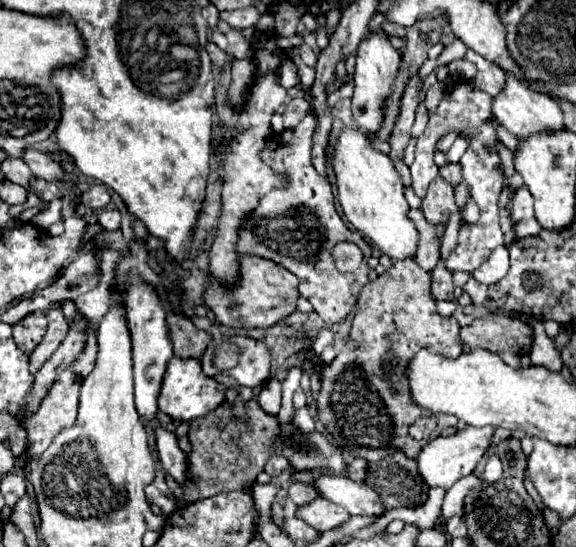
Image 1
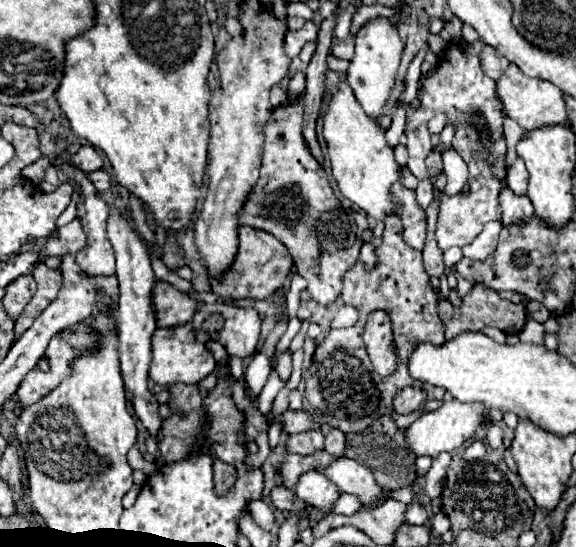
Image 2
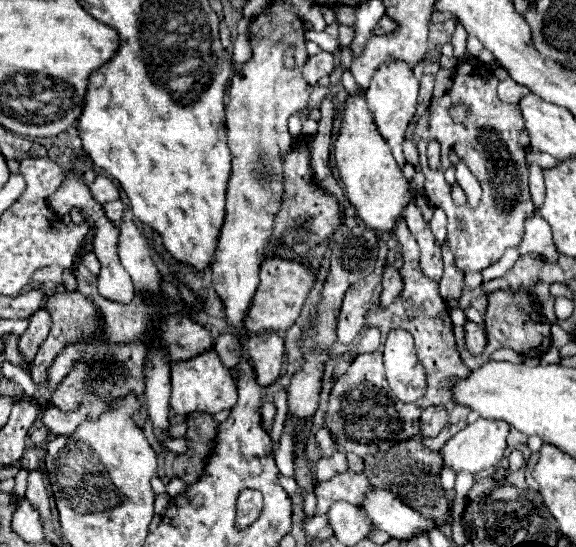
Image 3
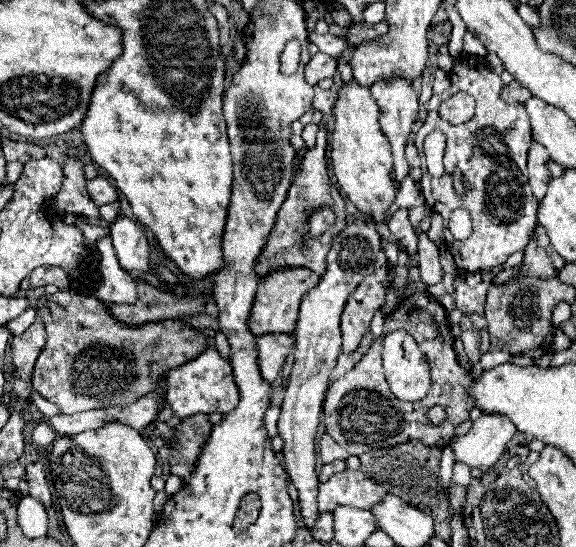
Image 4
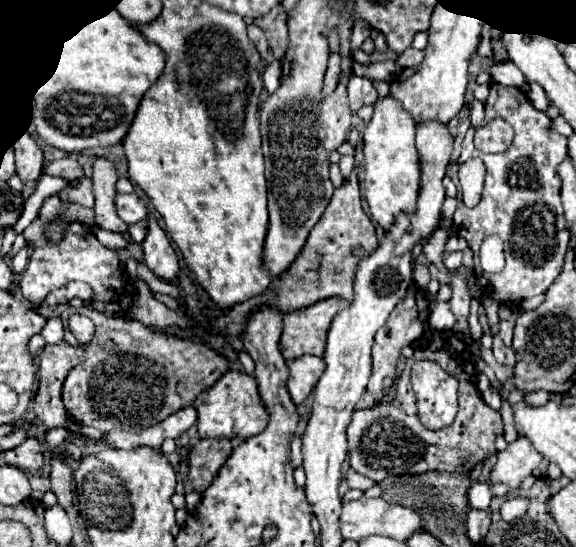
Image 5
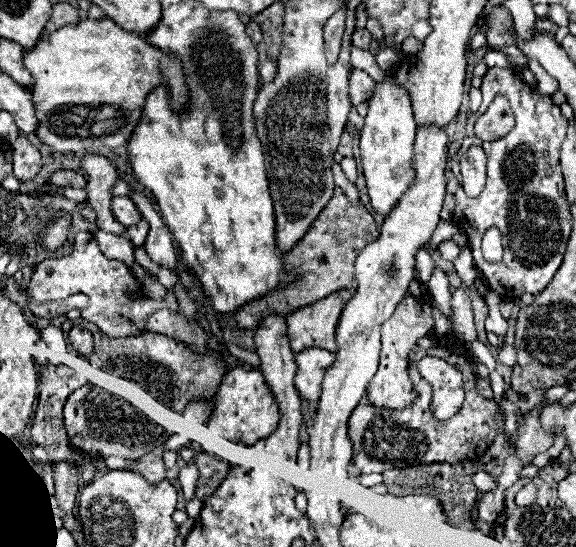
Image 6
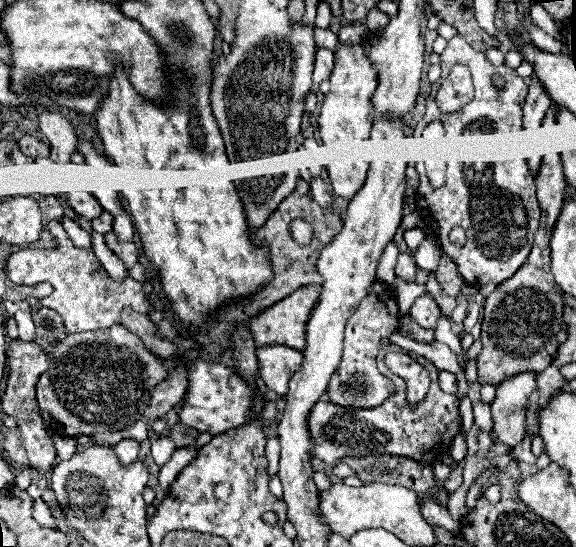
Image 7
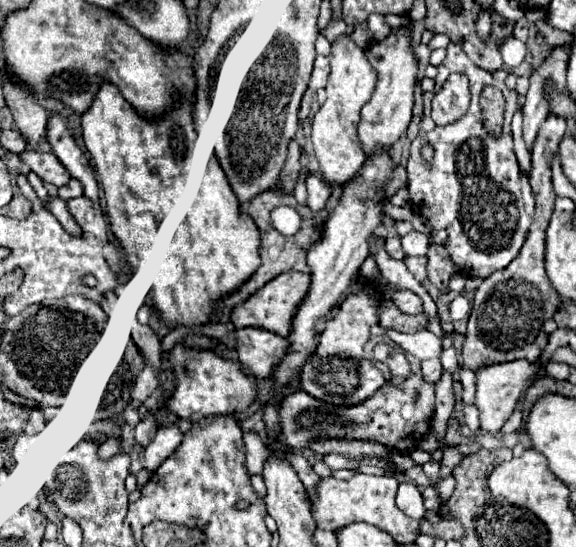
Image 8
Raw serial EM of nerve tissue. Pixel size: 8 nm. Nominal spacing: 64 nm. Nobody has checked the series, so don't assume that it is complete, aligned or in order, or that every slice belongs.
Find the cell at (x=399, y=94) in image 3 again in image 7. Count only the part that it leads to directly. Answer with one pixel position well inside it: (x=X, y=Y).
(x=349, y=266)

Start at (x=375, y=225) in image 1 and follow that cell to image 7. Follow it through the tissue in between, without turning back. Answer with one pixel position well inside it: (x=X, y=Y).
(x=344, y=123)

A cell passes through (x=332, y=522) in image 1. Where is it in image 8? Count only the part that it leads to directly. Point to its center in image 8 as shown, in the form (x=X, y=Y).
(x=363, y=542)

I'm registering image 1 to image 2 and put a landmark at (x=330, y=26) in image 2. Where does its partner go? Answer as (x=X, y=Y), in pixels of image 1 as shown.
(x=330, y=55)

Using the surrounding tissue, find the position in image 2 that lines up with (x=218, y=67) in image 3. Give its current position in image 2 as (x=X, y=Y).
(x=203, y=39)

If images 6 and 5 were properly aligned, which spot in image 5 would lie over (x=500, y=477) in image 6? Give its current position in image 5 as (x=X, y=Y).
(x=489, y=490)

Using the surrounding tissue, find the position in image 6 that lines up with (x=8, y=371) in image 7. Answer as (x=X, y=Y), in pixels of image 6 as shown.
(x=35, y=394)

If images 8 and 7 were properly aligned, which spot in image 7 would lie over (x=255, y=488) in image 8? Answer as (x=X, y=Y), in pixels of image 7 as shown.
(x=272, y=500)

